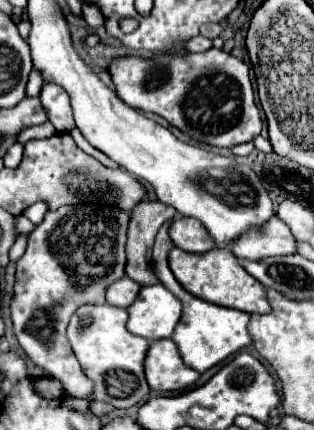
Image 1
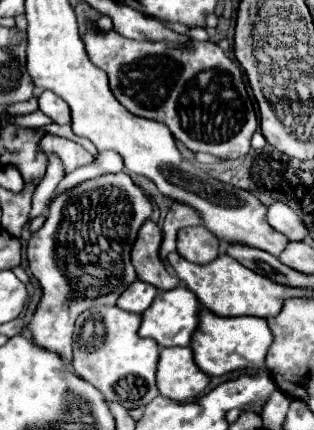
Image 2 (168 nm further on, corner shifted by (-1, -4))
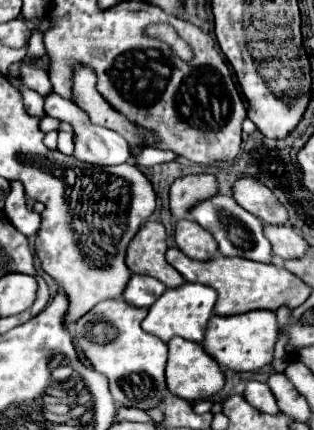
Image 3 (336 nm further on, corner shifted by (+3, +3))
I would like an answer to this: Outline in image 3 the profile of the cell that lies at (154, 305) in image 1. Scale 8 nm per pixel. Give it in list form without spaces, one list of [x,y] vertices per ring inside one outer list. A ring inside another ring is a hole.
[[[184,283],[174,289],[166,289],[160,299],[148,309],[146,319],[142,321],[142,329],[160,337],[162,341],[168,341],[176,335],[200,343],[206,331],[206,323],[210,315],[214,313],[214,303],[216,303],[216,291],[212,291],[208,285],[200,283]]]

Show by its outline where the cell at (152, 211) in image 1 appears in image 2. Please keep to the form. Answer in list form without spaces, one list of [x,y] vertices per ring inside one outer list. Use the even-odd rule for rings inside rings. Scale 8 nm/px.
[[[152,220],[144,222],[138,232],[138,240],[132,248],[132,266],[138,274],[138,280],[156,286],[158,290],[172,290],[180,284],[180,280],[170,274],[160,260],[160,244],[162,244],[162,230]]]

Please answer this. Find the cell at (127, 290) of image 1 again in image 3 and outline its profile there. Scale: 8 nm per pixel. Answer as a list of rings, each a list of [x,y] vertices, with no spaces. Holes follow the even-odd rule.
[[[132,275],[132,279],[128,281],[122,293],[122,299],[136,307],[150,307],[164,293],[164,289],[166,287],[160,281],[156,281],[154,277]]]

